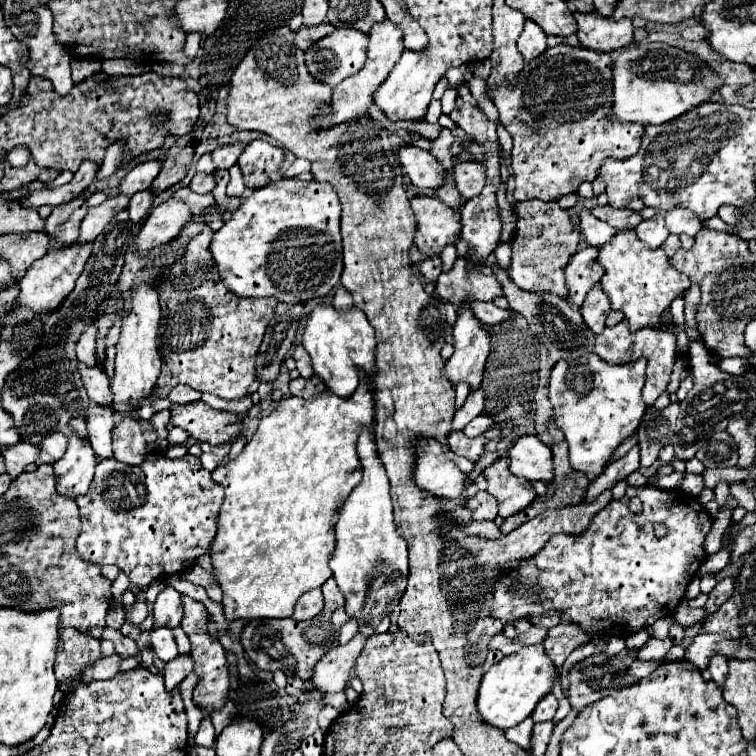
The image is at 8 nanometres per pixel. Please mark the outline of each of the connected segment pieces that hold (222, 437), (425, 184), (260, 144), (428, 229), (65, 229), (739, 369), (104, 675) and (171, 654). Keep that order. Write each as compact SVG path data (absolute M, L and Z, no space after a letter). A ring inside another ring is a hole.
M203 401L173 405L171 407L171 423L189 433L195 441L205 441L209 445L221 445L225 441L233 441L239 435L241 419L229 411L217 411L205 405Z
M403 145L397 149L397 157L413 185L421 189L437 189L443 183L445 169L433 159L433 155L429 155L429 151L415 145Z
M255 139L245 145L245 151L241 153L241 159L237 163L243 171L247 189L263 187L279 171L281 163L283 163L283 149L271 145L263 139Z
M427 195L413 197L411 209L419 223L419 237L415 239L415 245L423 255L437 255L445 245L455 243L455 237L461 233L459 213L443 205L437 197Z
M81 199L73 203L63 203L61 207L53 207L45 225L49 239L55 241L59 247L73 245L79 237L79 221L85 217L85 213L87 205Z
M741 357L721 359L721 361L719 361L719 369L723 369L723 371L729 373L729 375L739 375L739 373L743 373L743 371L747 369L747 363L745 363L745 359L741 359Z
M113 653L111 657L103 657L97 663L93 663L93 665L83 669L83 679L85 681L91 681L91 679L111 679L111 677L117 675L121 661L123 661L123 657L117 655L117 653Z
M153 627L149 631L143 633L149 641L149 647L153 649L153 653L161 659L161 661L169 661L169 659L175 659L179 655L177 651L177 645L175 645L175 639L173 639L173 633L169 627Z

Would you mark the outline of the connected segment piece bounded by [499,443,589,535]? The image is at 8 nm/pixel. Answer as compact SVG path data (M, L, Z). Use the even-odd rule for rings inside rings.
M557 443L551 447L551 451L553 451L553 481L547 483L547 493L539 495L535 503L525 507L525 511L519 511L517 515L511 515L509 519L505 519L499 527L503 535L511 533L513 529L517 529L519 525L533 519L535 515L543 513L549 507L573 505L585 497L589 479L583 473L573 471L567 457L567 443Z

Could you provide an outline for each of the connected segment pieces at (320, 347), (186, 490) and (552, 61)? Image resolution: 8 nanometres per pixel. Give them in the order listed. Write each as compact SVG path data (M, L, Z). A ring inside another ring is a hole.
M331 303L315 305L315 309L305 317L301 339L303 339L301 341L303 347L311 355L315 373L337 395L349 397L355 391L359 381L355 367L361 367L369 377L375 371L375 333L365 313L361 313L355 307L343 311L333 307Z
M189 453L185 457L181 457L181 459L169 459L165 455L155 455L155 459L147 457L141 465L133 465L133 467L123 465L123 463L115 461L115 459L103 459L103 461L97 463L95 479L93 479L91 485L93 487L85 495L75 499L79 509L81 509L81 533L77 537L77 553L85 561L93 561L93 563L101 563L101 565L109 565L109 563L117 565L129 577L129 581L133 585L137 585L141 591L147 591L147 587L149 587L149 583L153 579L167 579L167 577L171 577L175 573L183 573L183 571L187 571L189 567L195 565L197 557L201 557L201 555L205 555L209 551L209 543L217 533L217 515L219 515L219 509L221 509L221 503L223 503L223 491L221 491L221 485L211 479L211 473L207 469L203 469L199 457L193 457Z
M557 45L557 47L543 51L539 57L535 57L533 61L525 65L515 89L501 85L495 91L489 91L491 101L499 109L501 125L513 137L511 173L515 181L515 191L513 191L515 201L525 201L525 199L553 201L561 195L575 193L581 181L593 181L597 177L599 167L607 157L625 159L637 153L641 145L643 125L621 123L611 117L611 101L613 101L611 63L613 63L611 53L589 51L585 47Z

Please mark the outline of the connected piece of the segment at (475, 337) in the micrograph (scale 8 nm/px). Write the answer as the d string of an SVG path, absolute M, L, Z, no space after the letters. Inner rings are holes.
M467 305L459 307L459 317L453 327L453 347L455 353L445 361L445 377L449 383L469 383L469 389L475 391L481 383L485 359L491 349L489 333L483 331L481 321L475 319L473 311Z

